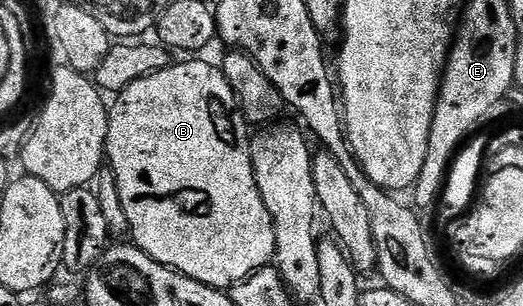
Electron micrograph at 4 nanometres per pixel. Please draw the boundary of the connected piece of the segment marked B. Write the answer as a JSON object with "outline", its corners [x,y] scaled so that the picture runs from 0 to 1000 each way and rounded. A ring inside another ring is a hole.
{"outline":[[[348,193],[342,206],[327,206],[314,232],[298,232],[275,258],[260,258],[237,301],[224,307],[220,343],[208,346],[210,399],[203,444],[203,510],[207,546],[220,565],[222,611],[228,614],[229,660],[235,663],[237,693],[245,709],[247,771],[254,797],[272,814],[291,846],[298,846],[323,879],[335,879],[356,905],[375,912],[407,944],[438,948],[444,931],[457,931],[495,879],[511,876],[526,850],[528,755],[520,703],[499,647],[491,611],[489,572],[484,569],[482,507],[478,503],[478,458],[482,422],[470,399],[463,353],[455,340],[453,310],[436,271],[415,209],[400,212],[394,199],[379,193]]]}

